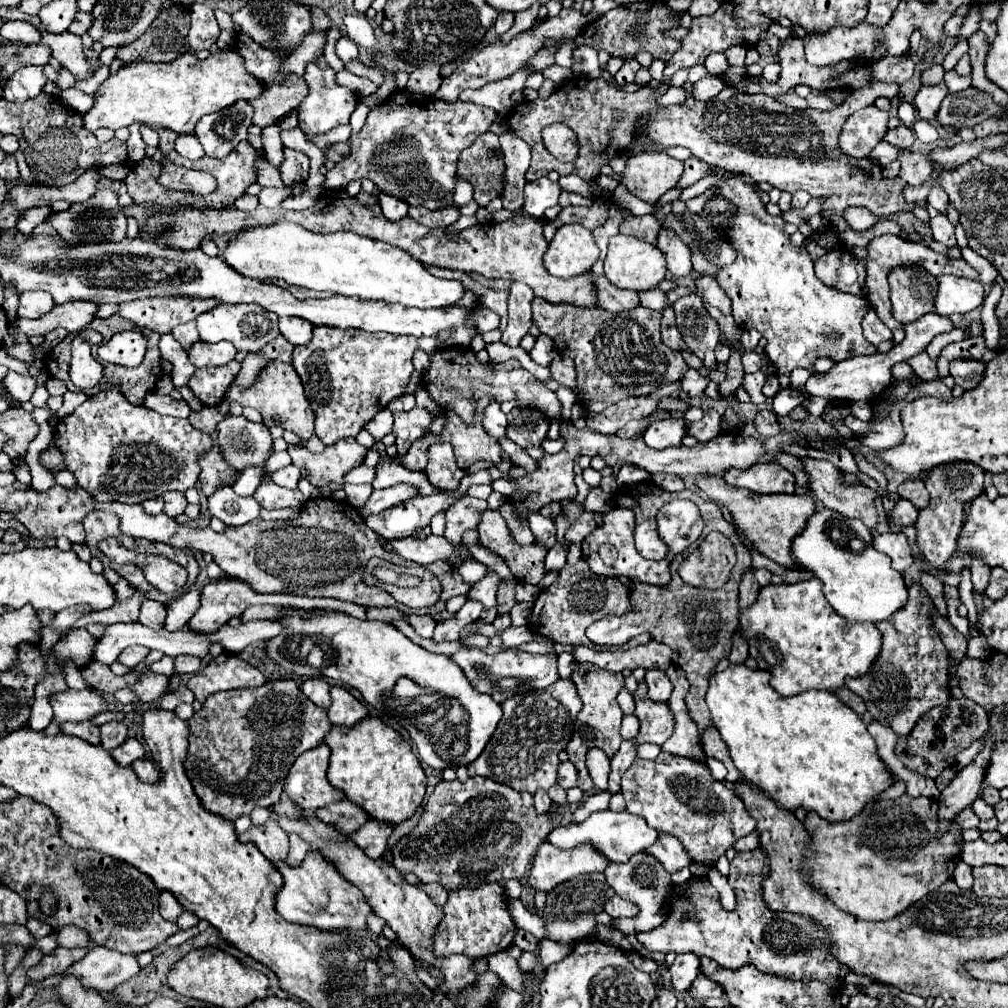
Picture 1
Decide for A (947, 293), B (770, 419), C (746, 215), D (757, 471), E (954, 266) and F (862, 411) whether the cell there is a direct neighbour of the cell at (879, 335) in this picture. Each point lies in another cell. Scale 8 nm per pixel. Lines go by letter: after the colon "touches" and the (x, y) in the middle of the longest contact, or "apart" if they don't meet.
A: apart
B: apart
C: touches (863, 329)
D: apart
E: touches (881, 320)
F: apart

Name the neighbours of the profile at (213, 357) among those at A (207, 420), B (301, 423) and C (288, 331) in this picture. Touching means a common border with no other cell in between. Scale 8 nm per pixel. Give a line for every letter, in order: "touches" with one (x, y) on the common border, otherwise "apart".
A: apart
B: apart
C: apart

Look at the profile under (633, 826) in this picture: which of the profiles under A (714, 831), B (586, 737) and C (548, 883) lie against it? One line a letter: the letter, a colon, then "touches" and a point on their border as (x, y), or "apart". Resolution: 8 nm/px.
A: touches (644, 819)
B: apart
C: touches (580, 844)

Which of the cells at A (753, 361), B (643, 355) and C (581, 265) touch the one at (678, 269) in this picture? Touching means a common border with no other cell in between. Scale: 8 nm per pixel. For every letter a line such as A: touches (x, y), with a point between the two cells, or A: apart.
A: apart
B: apart
C: apart

